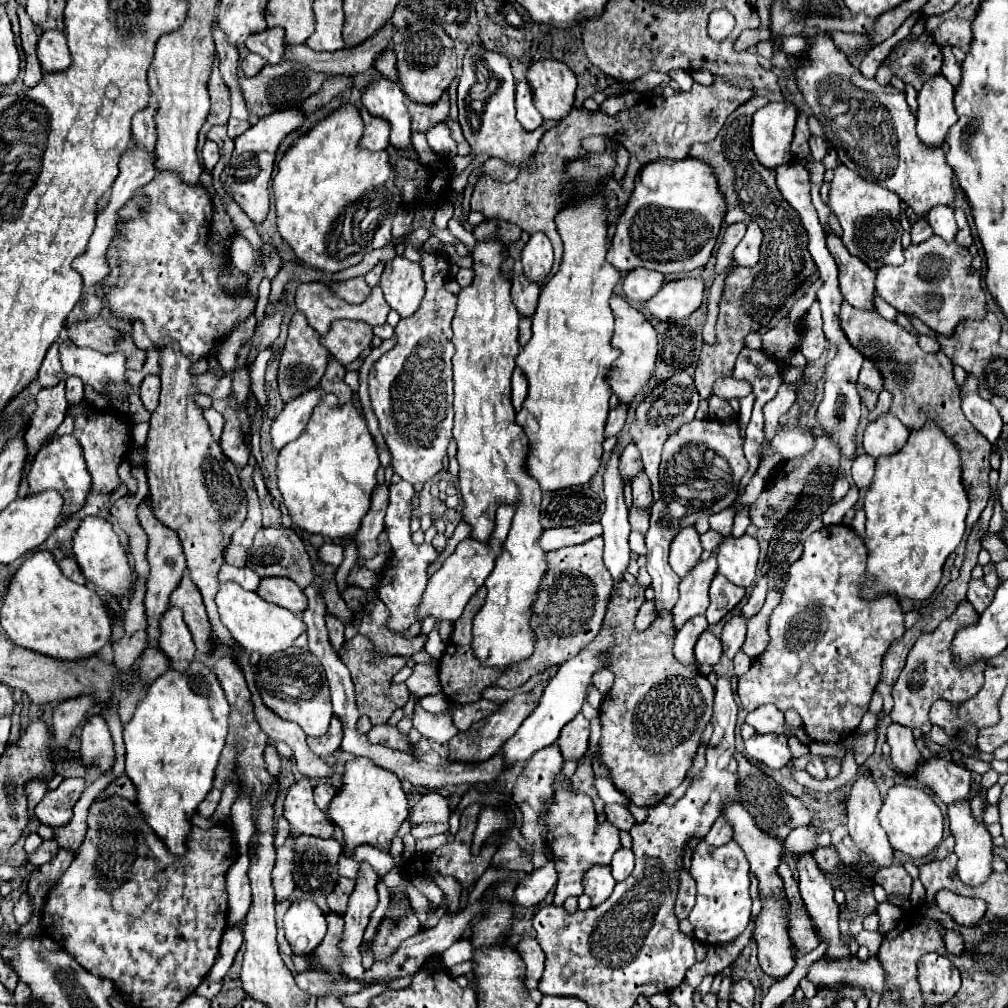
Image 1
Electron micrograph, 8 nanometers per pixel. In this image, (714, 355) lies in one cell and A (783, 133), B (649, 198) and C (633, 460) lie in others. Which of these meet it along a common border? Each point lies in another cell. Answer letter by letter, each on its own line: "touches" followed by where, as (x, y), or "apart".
A: touches (750, 140)
B: touches (716, 181)
C: apart

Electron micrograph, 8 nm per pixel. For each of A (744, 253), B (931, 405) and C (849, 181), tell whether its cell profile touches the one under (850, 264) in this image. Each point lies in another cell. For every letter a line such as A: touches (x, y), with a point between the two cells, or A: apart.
A: apart
B: touches (856, 307)
C: touches (856, 256)

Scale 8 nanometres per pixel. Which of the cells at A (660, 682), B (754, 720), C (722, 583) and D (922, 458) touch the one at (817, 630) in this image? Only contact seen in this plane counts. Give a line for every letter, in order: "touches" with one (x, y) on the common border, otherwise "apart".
A: apart
B: touches (765, 704)
C: apart
D: touches (864, 578)

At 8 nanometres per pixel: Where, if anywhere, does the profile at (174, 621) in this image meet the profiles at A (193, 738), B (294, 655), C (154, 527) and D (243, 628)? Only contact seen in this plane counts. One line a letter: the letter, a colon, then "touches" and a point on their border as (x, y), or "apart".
A: touches (183, 670)
B: apart
C: touches (158, 624)
D: apart

